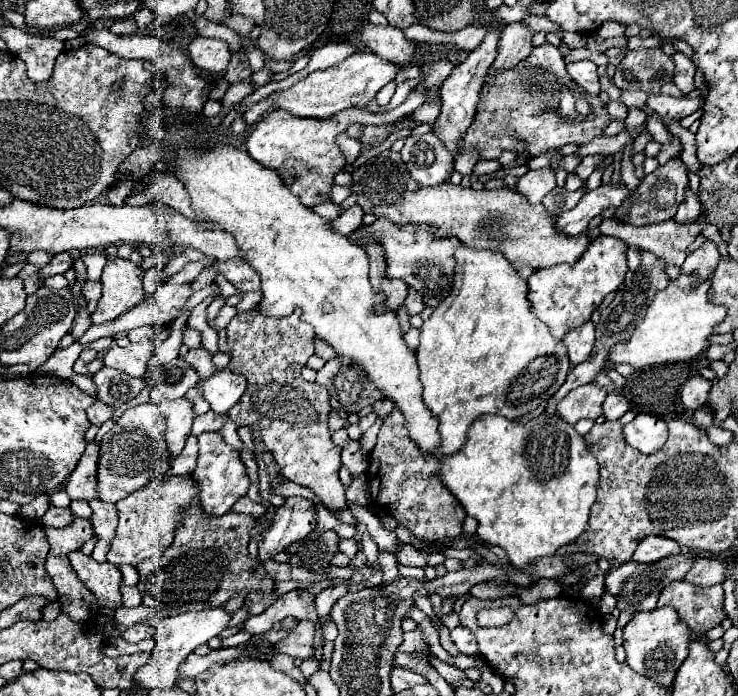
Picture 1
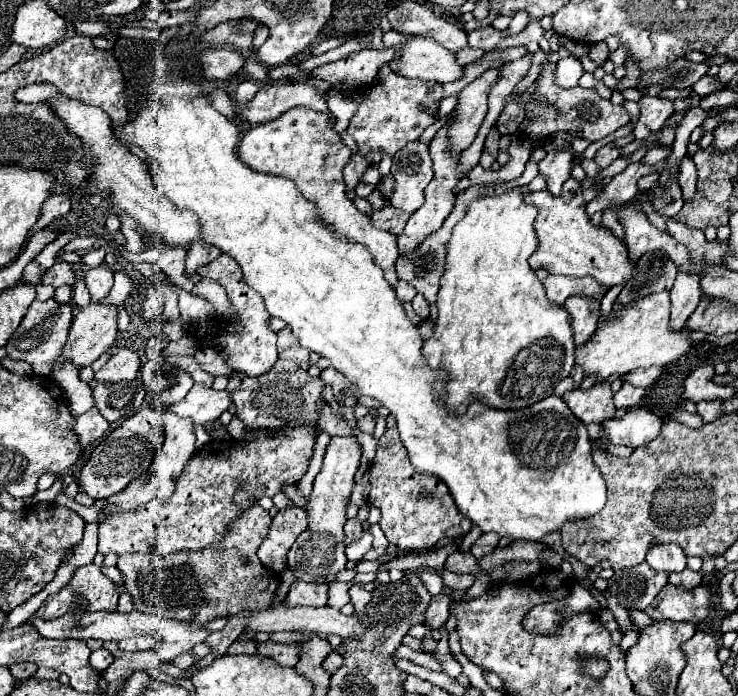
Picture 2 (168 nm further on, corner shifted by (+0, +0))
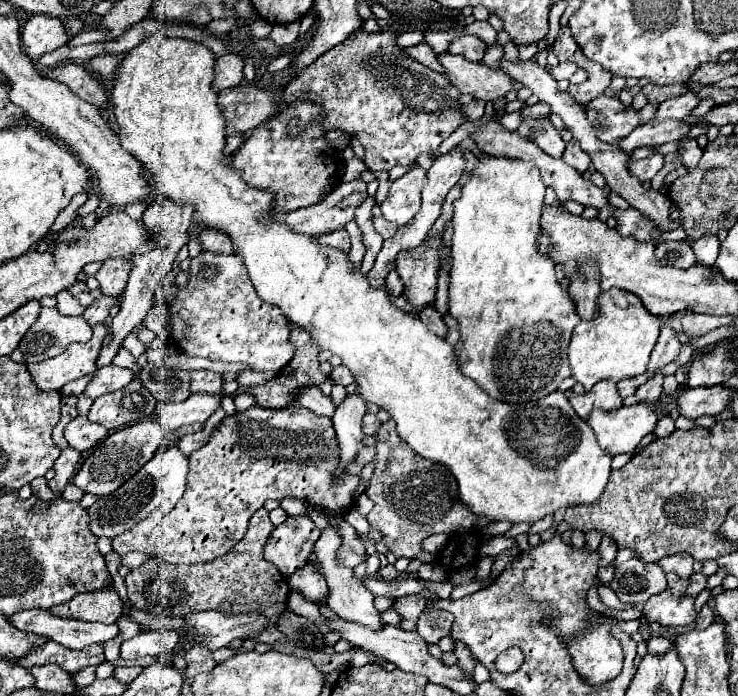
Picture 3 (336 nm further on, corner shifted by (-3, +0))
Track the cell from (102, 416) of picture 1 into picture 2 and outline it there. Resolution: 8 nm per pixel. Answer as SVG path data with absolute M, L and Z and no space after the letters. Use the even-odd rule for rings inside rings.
M94 407L88 409L86 413L78 415L76 425L74 425L74 433L80 437L80 445L82 447L88 447L96 439L104 437L108 429L110 429L110 423L100 413L96 413Z

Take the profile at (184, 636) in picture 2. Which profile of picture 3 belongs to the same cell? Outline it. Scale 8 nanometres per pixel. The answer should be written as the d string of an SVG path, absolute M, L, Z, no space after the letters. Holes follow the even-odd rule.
M47 609L17 611L15 615L7 617L7 621L11 621L11 625L23 633L45 635L55 643L75 651L85 649L93 643L105 643L107 639L113 639L119 633L119 627L115 623L103 625L103 623L87 623L79 619L63 619L51 615L51 611Z

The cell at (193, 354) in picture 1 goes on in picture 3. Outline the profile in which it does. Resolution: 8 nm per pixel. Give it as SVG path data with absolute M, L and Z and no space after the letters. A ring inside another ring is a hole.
M191 371L191 393L221 393L221 373L215 371Z

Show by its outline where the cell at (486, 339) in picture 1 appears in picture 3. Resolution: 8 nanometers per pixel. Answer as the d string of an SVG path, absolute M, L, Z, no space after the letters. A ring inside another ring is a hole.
M491 155L475 165L471 181L453 203L449 315L459 321L461 339L455 345L457 363L463 375L469 375L487 395L505 403L535 401L557 391L557 385L571 375L567 347L573 327L581 321L569 291L561 287L555 277L555 263L537 251L543 195L545 183L535 163Z

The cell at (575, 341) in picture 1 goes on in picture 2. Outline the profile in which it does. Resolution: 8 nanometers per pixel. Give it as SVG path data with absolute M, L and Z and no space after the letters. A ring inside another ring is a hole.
M570 297L564 303L564 307L570 315L570 327L574 331L574 343L584 345L590 339L590 335L596 331L596 321L600 317L600 301Z

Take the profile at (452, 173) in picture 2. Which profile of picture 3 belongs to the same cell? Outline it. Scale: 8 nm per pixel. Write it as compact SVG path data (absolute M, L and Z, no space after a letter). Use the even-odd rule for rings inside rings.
M441 237L425 239L425 243L413 253L401 253L397 259L397 273L403 279L403 297L419 313L423 307L433 305L437 291L437 271L439 271L439 243Z

